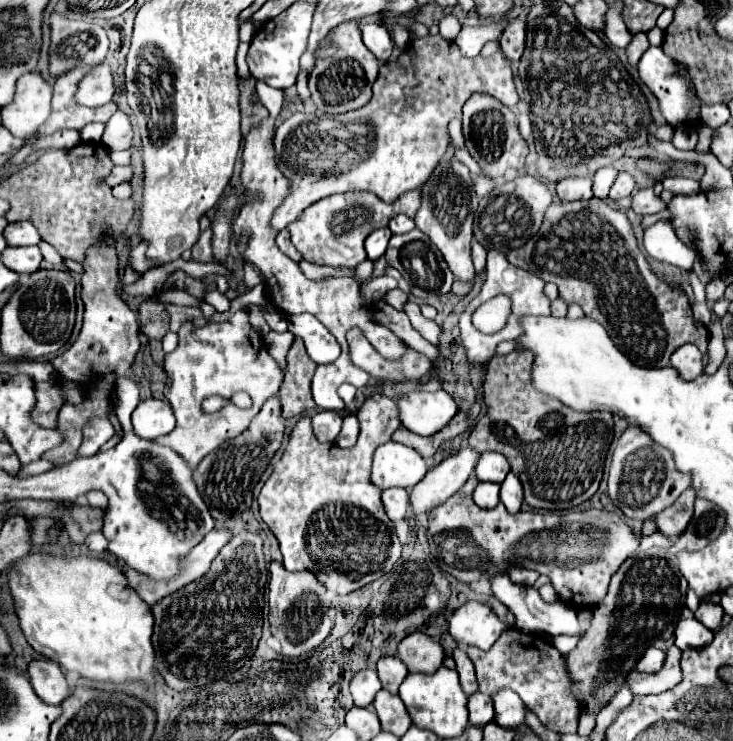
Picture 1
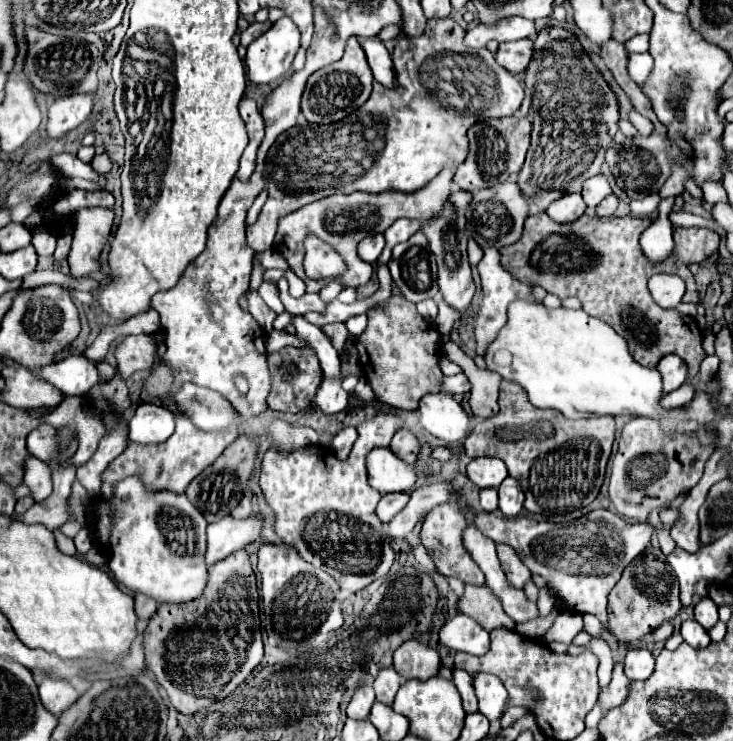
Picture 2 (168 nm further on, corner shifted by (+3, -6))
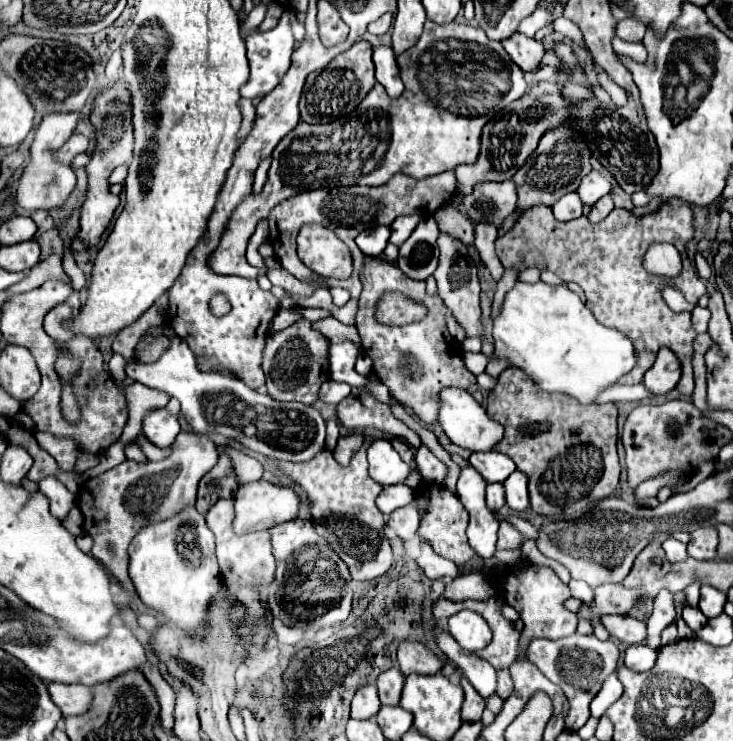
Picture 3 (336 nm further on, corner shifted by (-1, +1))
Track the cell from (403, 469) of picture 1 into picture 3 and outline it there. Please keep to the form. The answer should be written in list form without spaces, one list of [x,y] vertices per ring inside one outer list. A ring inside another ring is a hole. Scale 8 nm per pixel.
[[[384,438],[374,440],[368,446],[368,462],[370,462],[370,476],[382,484],[382,486],[392,486],[392,484],[402,484],[404,478],[410,472],[410,466],[400,458],[400,454],[392,448],[392,444]]]

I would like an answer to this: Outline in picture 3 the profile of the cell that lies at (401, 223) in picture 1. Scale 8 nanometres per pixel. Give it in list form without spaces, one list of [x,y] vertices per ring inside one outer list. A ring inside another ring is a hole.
[[[412,214],[412,216],[398,216],[394,222],[392,222],[392,236],[390,236],[390,242],[394,244],[404,244],[408,240],[408,236],[412,234],[412,230],[416,228],[416,224],[420,222],[420,216]]]

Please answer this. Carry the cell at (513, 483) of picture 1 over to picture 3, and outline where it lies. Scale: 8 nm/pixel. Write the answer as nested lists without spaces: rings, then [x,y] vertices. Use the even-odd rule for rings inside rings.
[[[514,472],[510,474],[510,478],[504,482],[506,488],[506,502],[512,510],[522,512],[530,506],[530,498],[528,498],[528,478],[522,472]]]

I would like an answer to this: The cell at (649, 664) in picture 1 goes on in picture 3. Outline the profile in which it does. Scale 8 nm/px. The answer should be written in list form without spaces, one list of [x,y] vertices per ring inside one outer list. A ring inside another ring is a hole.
[[[636,644],[630,646],[624,654],[624,664],[632,670],[632,672],[646,672],[654,666],[656,662],[656,650],[648,648],[646,644]]]

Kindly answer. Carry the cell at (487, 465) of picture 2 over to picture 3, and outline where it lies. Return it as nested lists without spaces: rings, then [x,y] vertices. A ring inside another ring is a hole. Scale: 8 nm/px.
[[[496,450],[474,452],[474,454],[470,454],[468,460],[488,484],[504,482],[516,470],[516,464],[506,454],[496,452]]]

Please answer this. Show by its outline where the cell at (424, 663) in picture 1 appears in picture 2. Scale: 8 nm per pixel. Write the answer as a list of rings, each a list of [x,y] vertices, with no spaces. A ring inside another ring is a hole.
[[[412,639],[412,641],[406,641],[400,649],[396,649],[394,669],[404,679],[426,681],[426,679],[438,675],[440,655],[438,655],[436,649],[432,649],[428,645],[422,645],[420,641]]]

